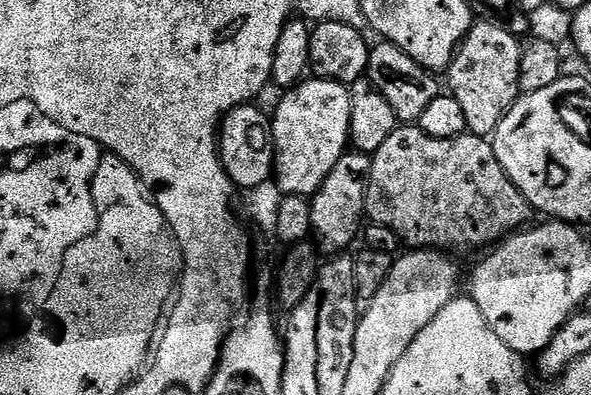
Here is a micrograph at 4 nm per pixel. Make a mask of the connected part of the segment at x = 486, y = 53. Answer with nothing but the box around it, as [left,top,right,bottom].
[448,19,522,138]

